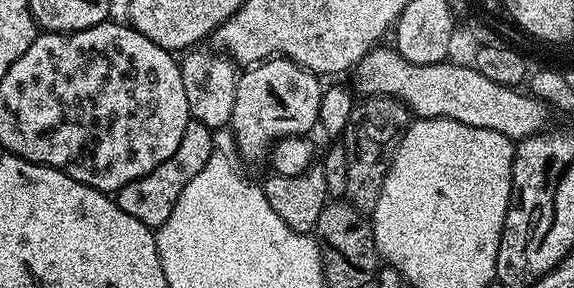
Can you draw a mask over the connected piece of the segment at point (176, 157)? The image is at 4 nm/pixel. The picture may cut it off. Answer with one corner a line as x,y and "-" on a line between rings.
191,118
184,130
184,138
180,138
180,146
176,146
172,158
160,162
160,166
156,166
156,170
144,174
144,178
140,178
136,182
128,182
128,186
124,186
116,193
120,210
124,210
124,214
136,218
136,222
144,222
144,226
148,226
152,230
156,230
161,224
168,222
168,214
172,214
172,206
176,206
176,198
180,198
184,186
188,186
188,182
192,182
192,178
196,178
196,174
200,174
200,170
204,170
208,158
212,158
212,154
216,151
214,136
215,133
211,128
204,126
199,120

